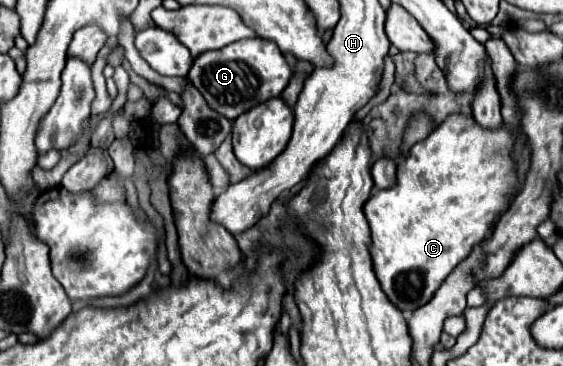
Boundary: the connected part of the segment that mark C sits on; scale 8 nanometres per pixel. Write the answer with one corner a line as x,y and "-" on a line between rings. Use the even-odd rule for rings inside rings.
448,116
426,140
416,142
404,162
398,164
396,184
376,190
364,204
364,214
370,224
370,256
376,278
388,300
402,312
414,312
418,306
430,302
434,292
442,286
448,274
470,254
472,246
486,238
496,218
510,206
508,196
518,188
518,176
510,148
514,134
504,124
502,130
490,132
478,128
472,116

